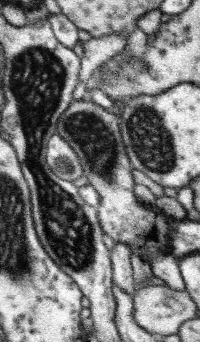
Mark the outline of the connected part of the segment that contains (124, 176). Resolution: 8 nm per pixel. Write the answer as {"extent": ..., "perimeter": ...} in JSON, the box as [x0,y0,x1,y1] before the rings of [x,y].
{"extent":[58,97,178,262],"perimeter":[[[84,97],[73,101],[68,110],[64,111],[60,118],[60,124],[58,124],[58,134],[64,134],[68,144],[74,148],[82,162],[82,170],[87,177],[87,183],[92,184],[99,195],[99,204],[96,211],[104,235],[110,237],[115,245],[116,243],[126,244],[130,248],[131,254],[138,254],[150,262],[153,254],[170,253],[172,235],[178,229],[177,220],[164,214],[158,206],[146,205],[138,200],[138,196],[134,192],[136,180],[132,176],[133,164],[127,146],[124,144],[121,118],[118,119],[118,117],[118,115],[108,112],[108,110],[92,102],[88,97]]]}

